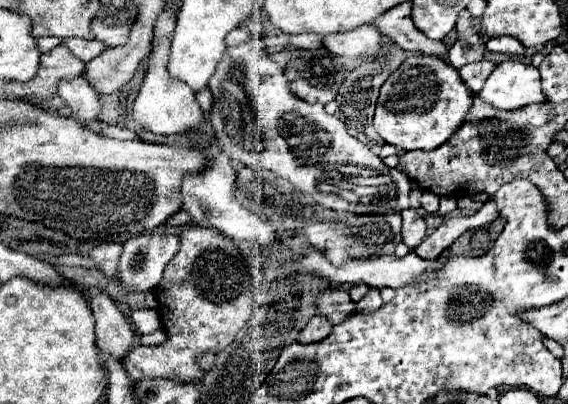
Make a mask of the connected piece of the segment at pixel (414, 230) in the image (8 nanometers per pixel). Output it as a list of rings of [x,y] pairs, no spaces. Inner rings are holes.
[[[401,210],[399,214],[403,218],[403,228],[401,228],[403,242],[409,246],[409,250],[415,250],[425,236],[427,224],[415,210]]]

